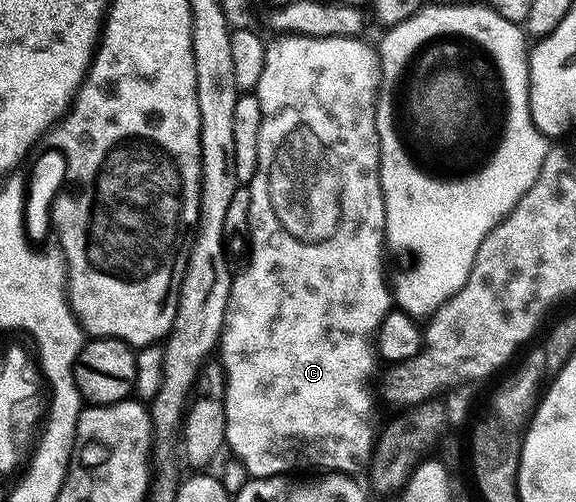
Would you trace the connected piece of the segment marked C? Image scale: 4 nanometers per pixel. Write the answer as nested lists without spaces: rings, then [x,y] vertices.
[[[284,32],[284,33],[281,33],[281,34],[280,34],[280,35],[279,35],[279,36],[276,36],[276,39],[274,39],[274,40],[273,40],[273,42],[271,42],[271,41],[269,41],[269,42],[268,42],[268,43],[267,43],[267,46],[266,46],[266,64],[265,64],[265,65],[264,65],[264,67],[263,67],[263,68],[262,68],[262,76],[261,76],[261,77],[260,77],[260,79],[259,79],[259,80],[258,80],[258,84],[257,84],[257,85],[256,85],[256,89],[255,89],[255,91],[254,91],[254,93],[255,93],[255,96],[256,96],[256,99],[257,99],[257,100],[258,100],[258,104],[259,104],[259,105],[260,105],[260,107],[261,107],[261,108],[262,108],[262,128],[258,128],[258,168],[257,168],[257,169],[256,169],[256,171],[255,171],[255,172],[254,172],[254,176],[253,176],[253,177],[252,177],[252,180],[251,180],[251,183],[250,183],[250,220],[249,220],[249,221],[248,221],[248,237],[249,237],[249,239],[250,239],[250,253],[249,253],[249,255],[248,255],[248,257],[247,257],[247,259],[246,259],[246,265],[245,265],[245,266],[244,266],[244,267],[243,267],[243,269],[241,269],[241,270],[240,270],[240,271],[239,271],[239,273],[237,273],[237,274],[236,274],[236,275],[235,275],[235,277],[233,277],[233,279],[232,279],[232,287],[231,287],[231,288],[230,288],[230,296],[229,296],[229,297],[228,297],[228,303],[227,303],[227,304],[226,304],[226,320],[225,320],[225,321],[224,321],[224,327],[223,327],[223,328],[222,328],[222,332],[221,332],[221,333],[220,333],[220,344],[219,344],[219,347],[218,347],[218,361],[219,361],[219,363],[220,363],[220,365],[221,365],[221,366],[223,366],[223,367],[224,367],[224,384],[223,384],[223,387],[224,387],[224,407],[225,407],[225,408],[226,408],[226,436],[225,436],[225,437],[224,437],[224,440],[225,440],[225,443],[226,443],[226,446],[227,446],[227,449],[228,449],[228,450],[229,450],[229,451],[230,451],[230,450],[231,450],[231,449],[232,449],[232,450],[233,450],[233,452],[234,452],[234,453],[236,453],[236,458],[237,458],[237,460],[238,460],[238,461],[240,461],[240,462],[241,462],[241,464],[242,464],[242,465],[244,465],[244,466],[245,466],[245,468],[246,468],[246,469],[248,469],[248,470],[249,470],[249,472],[250,472],[250,473],[249,473],[249,475],[251,475],[251,477],[252,477],[252,478],[275,478],[275,477],[277,477],[277,476],[288,476],[288,475],[291,475],[291,474],[292,474],[292,473],[293,473],[293,472],[300,472],[300,471],[303,471],[303,470],[300,470],[300,469],[302,469],[302,468],[303,468],[303,466],[305,466],[305,468],[306,468],[306,469],[308,469],[308,470],[305,470],[305,471],[308,471],[308,472],[335,472],[335,473],[338,473],[338,474],[347,474],[347,475],[349,475],[349,476],[352,476],[352,475],[355,475],[355,474],[356,474],[356,473],[357,473],[357,472],[356,472],[356,471],[355,471],[355,470],[360,470],[360,471],[363,471],[363,470],[364,470],[364,469],[365,469],[365,467],[367,467],[367,465],[368,465],[368,463],[369,463],[369,461],[370,461],[370,459],[371,459],[371,456],[372,456],[372,451],[373,451],[373,449],[374,449],[374,430],[373,430],[373,434],[372,434],[372,396],[371,396],[371,394],[370,394],[370,393],[369,393],[369,392],[368,392],[368,377],[370,377],[370,376],[371,376],[371,374],[372,374],[372,358],[373,358],[373,359],[374,359],[374,335],[375,335],[375,333],[376,333],[376,329],[377,329],[377,328],[379,328],[379,326],[380,326],[380,325],[381,325],[381,324],[382,324],[382,320],[383,320],[383,319],[384,319],[384,318],[385,318],[385,317],[386,317],[386,315],[388,315],[388,311],[389,311],[389,310],[391,310],[391,309],[393,309],[393,306],[394,306],[394,299],[393,299],[393,296],[392,296],[392,292],[391,292],[391,289],[390,289],[390,282],[389,282],[389,279],[388,279],[388,278],[387,278],[387,277],[386,277],[386,270],[385,270],[385,274],[384,274],[384,258],[385,258],[385,262],[386,262],[386,243],[385,243],[385,240],[384,240],[384,225],[385,225],[385,224],[386,224],[386,212],[385,212],[385,211],[384,211],[384,197],[383,197],[383,196],[382,196],[382,184],[381,184],[381,183],[380,183],[380,141],[379,141],[379,140],[378,140],[378,128],[377,128],[377,127],[376,127],[376,99],[377,99],[377,98],[379,98],[379,96],[380,96],[380,56],[379,56],[379,53],[378,53],[378,50],[377,50],[377,47],[376,47],[376,46],[375,46],[375,45],[372,45],[372,46],[367,46],[367,44],[366,44],[366,43],[364,43],[364,41],[365,41],[365,39],[364,39],[364,38],[363,38],[363,37],[358,37],[358,38],[339,38],[339,37],[338,37],[338,36],[326,36],[326,37],[325,37],[325,38],[319,38],[319,37],[318,37],[318,36],[308,36],[308,35],[306,35],[306,34],[292,34],[292,33],[289,33],[289,32]]]

